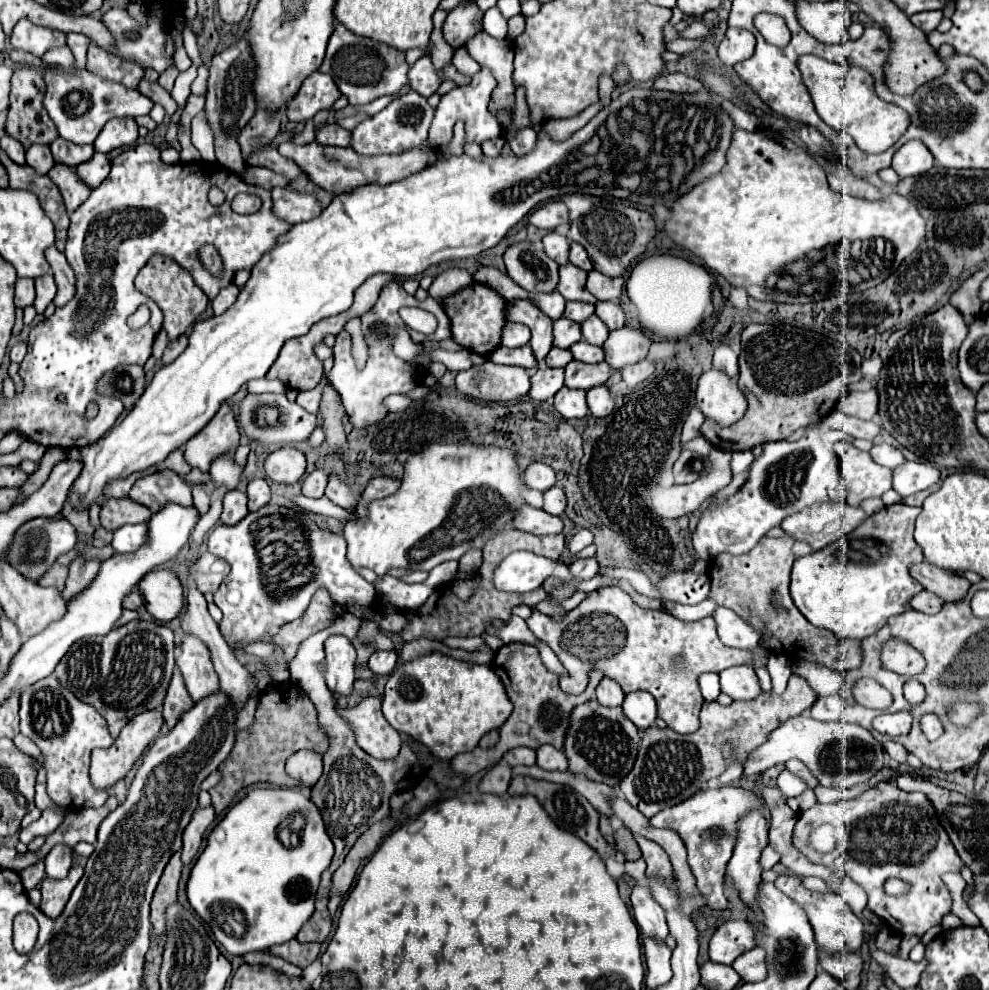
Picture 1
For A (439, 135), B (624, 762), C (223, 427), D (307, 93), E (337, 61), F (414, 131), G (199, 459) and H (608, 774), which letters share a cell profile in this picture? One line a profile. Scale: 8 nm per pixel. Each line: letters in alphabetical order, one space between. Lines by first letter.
A
B H
C G
D
E
F

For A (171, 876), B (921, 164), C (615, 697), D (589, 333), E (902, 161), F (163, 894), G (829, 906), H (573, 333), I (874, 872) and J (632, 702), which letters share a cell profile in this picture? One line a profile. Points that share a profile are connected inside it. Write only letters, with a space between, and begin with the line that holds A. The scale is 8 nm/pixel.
A F
B E
C
D
G
H
I
J

